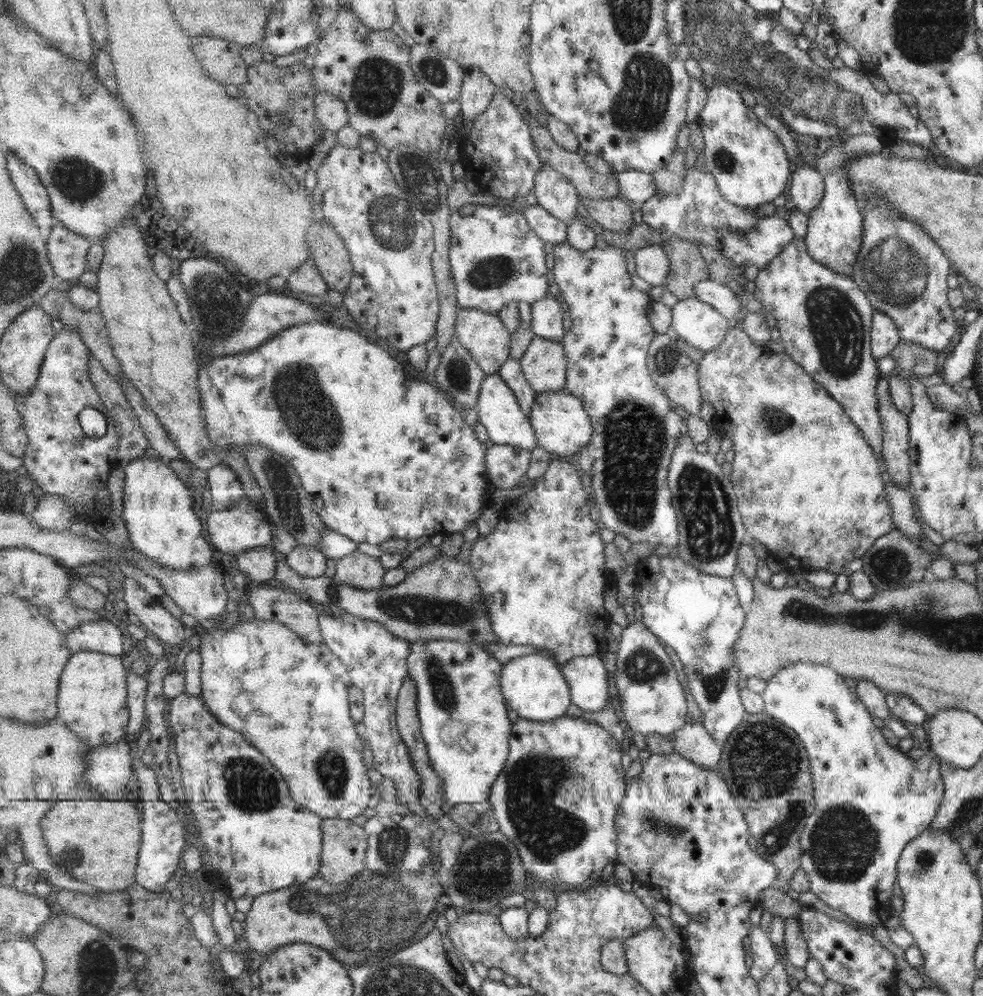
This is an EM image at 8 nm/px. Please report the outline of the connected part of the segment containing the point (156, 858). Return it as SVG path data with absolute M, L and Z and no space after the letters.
M160 798L142 801L140 805L143 807L143 846L138 858L136 882L153 892L160 893L167 890L170 878L181 864L181 852L183 848L187 848L183 819L175 809L169 808L169 804Z

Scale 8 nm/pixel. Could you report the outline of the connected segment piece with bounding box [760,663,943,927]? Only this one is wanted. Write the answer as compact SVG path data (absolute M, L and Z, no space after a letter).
M814 663L783 667L761 693L764 711L775 721L790 728L805 749L813 786L814 812L799 833L799 868L808 878L812 892L829 906L843 912L849 921L873 927L883 925L892 910L891 886L896 882L896 862L902 848L933 820L943 795L939 780L939 760L923 755L915 759L889 746L873 725L871 714L856 696L853 685L832 668Z

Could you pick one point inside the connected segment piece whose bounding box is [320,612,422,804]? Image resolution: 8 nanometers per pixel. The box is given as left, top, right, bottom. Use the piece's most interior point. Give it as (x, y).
(376, 659)

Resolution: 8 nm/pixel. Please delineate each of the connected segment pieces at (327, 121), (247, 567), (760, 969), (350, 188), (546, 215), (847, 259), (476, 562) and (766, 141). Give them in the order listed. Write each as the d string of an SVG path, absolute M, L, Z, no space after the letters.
M329 91L316 93L316 115L327 130L338 132L350 121L346 104L335 94Z
M268 546L243 551L237 555L237 567L254 584L275 578L277 564L273 549Z
M752 925L748 936L752 960L750 973L755 980L761 980L777 961L775 948L765 933L760 927Z
M337 143L328 153L327 158L316 164L316 169L319 184L317 188L315 188L315 191L312 192L314 203L321 208L325 220L335 227L337 233L339 233L343 241L345 241L347 248L350 249L350 257L354 264L354 278L352 279L350 287L344 294L343 306L347 309L353 320L361 324L364 328L371 330L371 332L375 332L381 339L383 338L383 340L386 340L398 350L406 352L409 348L413 348L413 346L425 344L433 345L441 311L438 284L436 283L434 273L434 261L432 260L436 249L435 226L431 223L431 220L426 217L423 211L420 211L409 202L409 196L398 186L398 182L395 180L394 173L391 172L387 159L383 160L379 152L365 152L365 150L362 150L360 147L346 147L345 145Z
M525 206L522 208L531 229L543 241L558 245L568 241L568 224L555 218L546 208L541 206Z
M831 173L822 178L822 182L824 190L821 202L806 214L807 234L801 240L805 243L806 253L815 262L849 277L863 236L863 217L859 201L855 200L853 192L849 190L847 178L842 174Z
M563 458L553 459L550 462L547 472L541 477L531 482L527 486L526 494L523 500L519 500L515 507L511 508L511 512L507 512L507 516L500 518L494 532L489 533L485 537L478 537L471 548L471 557L469 560L473 568L474 575L479 581L480 588L486 594L486 604L489 606L490 616L494 631L497 633L497 640L503 645L523 645L532 646L537 649L544 648L551 651L555 656L554 662L559 666L565 665L569 660L581 656L602 655L605 643L609 637L609 624L612 622L612 616L606 609L605 599L609 583L613 585L611 570L606 565L606 543L601 538L601 528L591 520L594 512L589 512L589 502L587 502L587 485L581 484L581 476L577 472L577 468Z
M721 83L708 87L699 123L703 133L704 170L714 176L718 192L729 204L756 210L783 193L789 178L789 160L783 145L756 120L752 108L743 105L737 87L729 89Z

